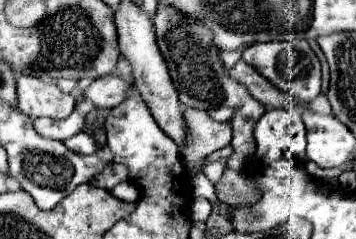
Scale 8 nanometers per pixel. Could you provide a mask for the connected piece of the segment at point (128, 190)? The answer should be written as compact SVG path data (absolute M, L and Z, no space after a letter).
M126 180L126 182L116 184L116 186L112 188L112 194L114 194L116 198L120 198L120 200L138 200L138 198L140 198L140 188L138 188L134 182Z

